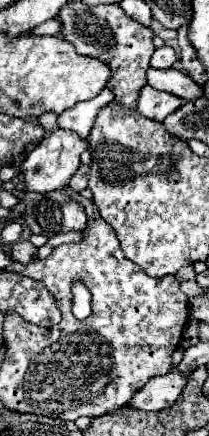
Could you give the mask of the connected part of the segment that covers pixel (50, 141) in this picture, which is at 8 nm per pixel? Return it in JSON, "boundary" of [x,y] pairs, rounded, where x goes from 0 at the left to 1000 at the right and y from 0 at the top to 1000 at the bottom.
{"boundary":[[[273,296],[234,305],[100,374],[100,397],[129,420],[129,438],[187,438],[187,443],[234,443],[263,433],[301,433],[330,424],[349,397],[388,378],[388,351],[416,346],[426,328],[416,319],[388,319],[368,305],[321,300],[321,296]]]}

